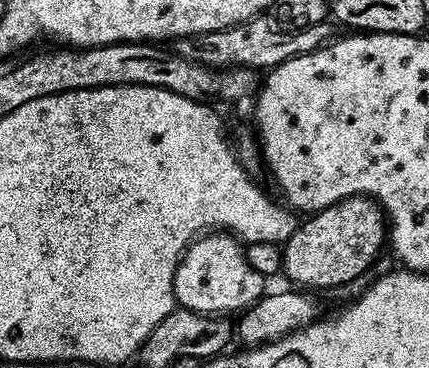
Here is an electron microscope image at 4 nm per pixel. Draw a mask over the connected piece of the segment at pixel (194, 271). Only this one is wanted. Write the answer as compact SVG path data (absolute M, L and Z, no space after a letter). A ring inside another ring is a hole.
M210 230L197 237L181 254L175 270L173 299L182 308L206 314L240 314L266 295L267 277L248 261L246 245L224 230Z

